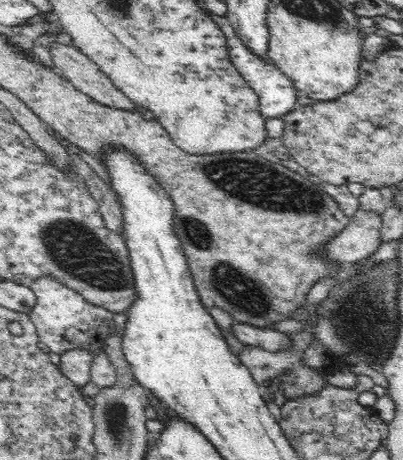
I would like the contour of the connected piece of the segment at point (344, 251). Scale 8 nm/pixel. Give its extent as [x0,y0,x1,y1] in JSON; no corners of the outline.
[323,209,383,264]

